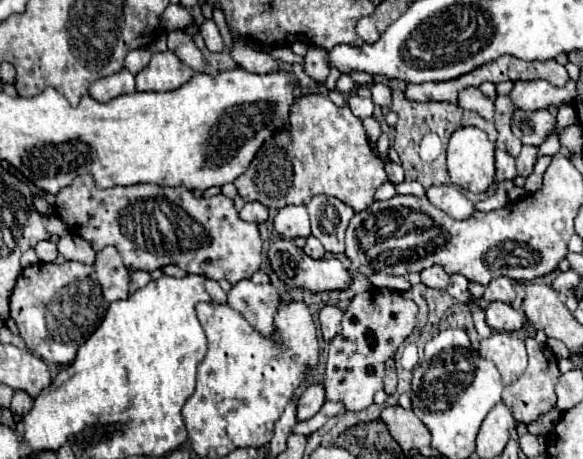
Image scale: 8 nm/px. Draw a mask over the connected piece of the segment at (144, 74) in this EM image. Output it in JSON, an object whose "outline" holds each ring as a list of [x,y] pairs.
{"outline":[[[172,51],[154,53],[150,63],[136,75],[138,91],[174,91],[190,81],[194,71],[186,67]]]}

